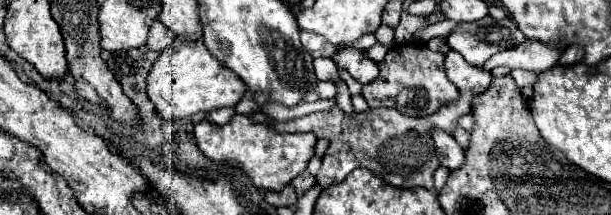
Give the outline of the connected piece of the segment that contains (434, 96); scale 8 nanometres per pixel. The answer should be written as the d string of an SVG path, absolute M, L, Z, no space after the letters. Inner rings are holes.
M425 43L393 45L379 63L379 77L363 85L363 97L367 99L369 107L393 107L411 117L431 115L441 105L459 99L459 89L447 79L443 61L445 55L431 51Z

